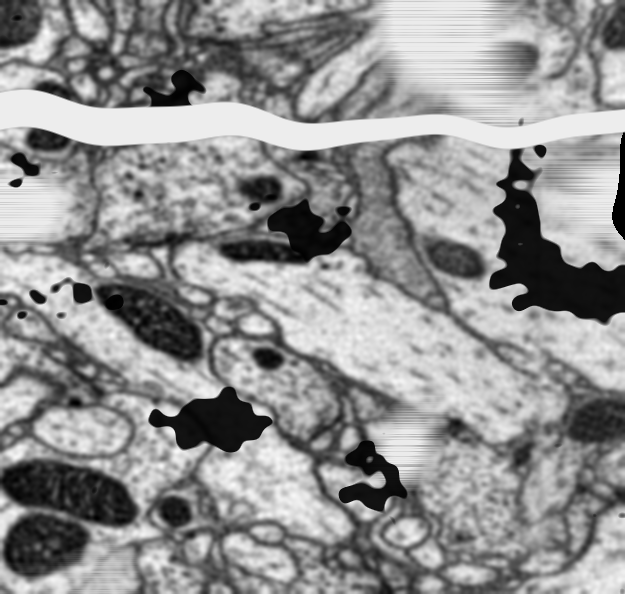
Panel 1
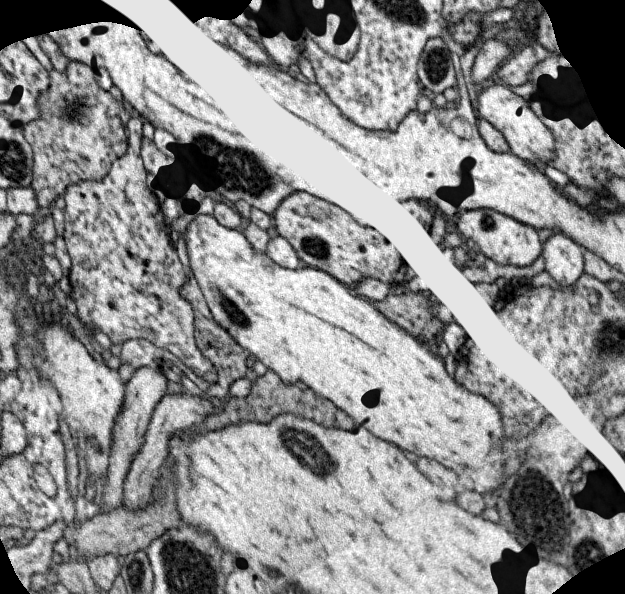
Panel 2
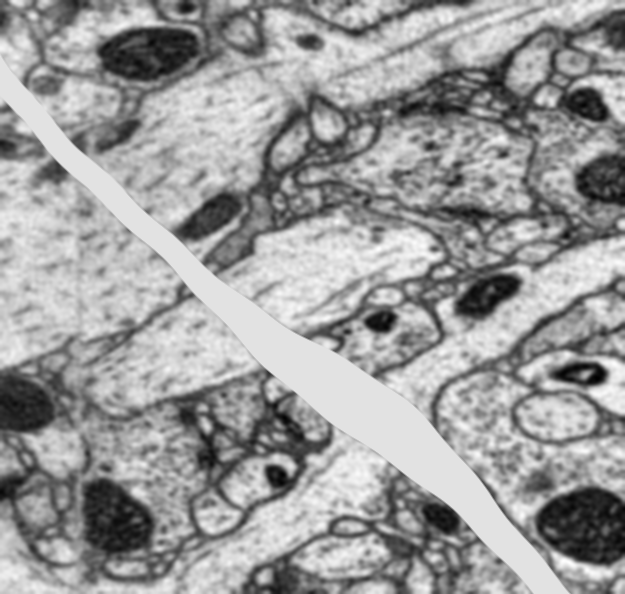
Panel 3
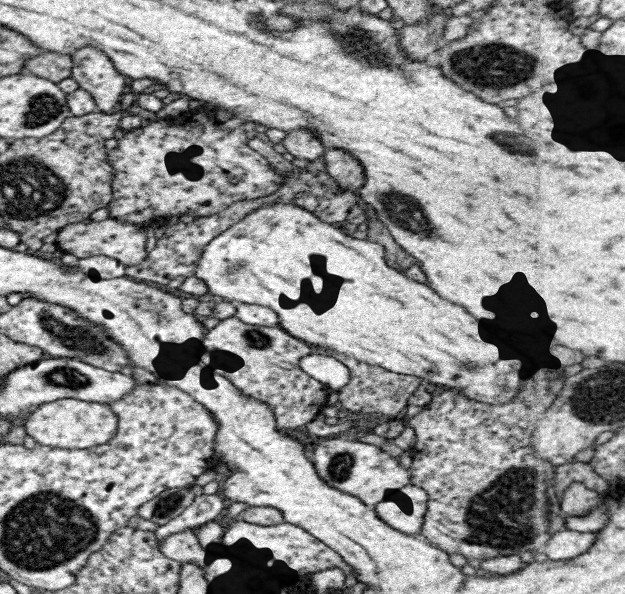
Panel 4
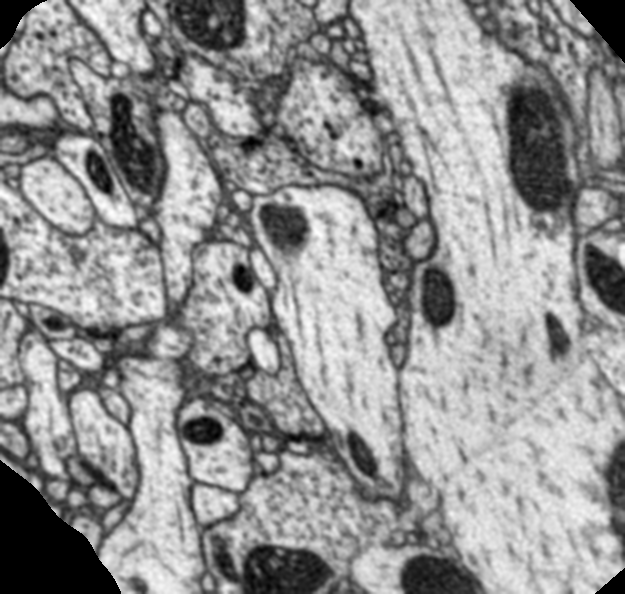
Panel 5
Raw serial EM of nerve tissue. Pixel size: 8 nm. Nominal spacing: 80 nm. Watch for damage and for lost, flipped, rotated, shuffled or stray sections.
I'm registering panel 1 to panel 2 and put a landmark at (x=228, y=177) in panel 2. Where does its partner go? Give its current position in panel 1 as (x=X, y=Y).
(x=160, y=312)

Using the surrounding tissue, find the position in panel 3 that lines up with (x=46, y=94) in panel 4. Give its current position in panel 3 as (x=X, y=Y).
(x=583, y=88)

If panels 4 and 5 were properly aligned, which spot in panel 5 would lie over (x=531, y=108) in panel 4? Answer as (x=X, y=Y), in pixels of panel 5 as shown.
(x=599, y=338)

